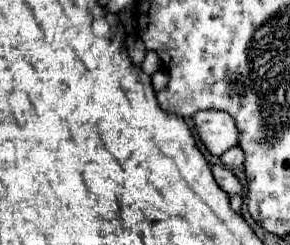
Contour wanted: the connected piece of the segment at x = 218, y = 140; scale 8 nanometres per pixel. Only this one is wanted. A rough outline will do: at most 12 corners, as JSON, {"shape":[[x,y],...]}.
{"shape":[[201,110],[193,122],[213,156],[237,144],[237,126],[227,112]]}

